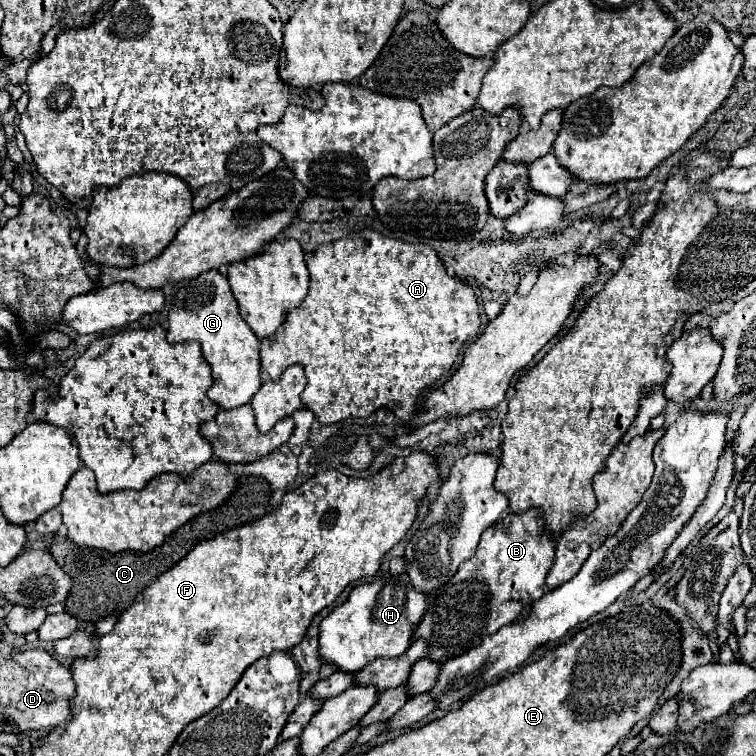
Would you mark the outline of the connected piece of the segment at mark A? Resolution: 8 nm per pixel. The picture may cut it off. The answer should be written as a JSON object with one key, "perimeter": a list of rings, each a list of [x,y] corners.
{"perimeter":[[[366,230],[366,234],[360,236],[350,236],[350,238],[340,238],[336,242],[330,244],[322,244],[316,248],[314,256],[308,260],[308,272],[310,272],[310,290],[308,296],[304,298],[304,302],[288,312],[286,320],[282,322],[282,326],[268,338],[262,338],[260,342],[260,358],[262,358],[262,374],[270,380],[280,378],[280,374],[286,370],[286,366],[292,364],[302,364],[306,370],[306,388],[302,392],[302,402],[306,404],[306,408],[310,408],[316,414],[316,420],[320,424],[334,424],[352,416],[370,416],[374,410],[378,408],[388,408],[392,410],[400,420],[412,420],[416,416],[416,406],[418,406],[418,398],[422,396],[422,392],[432,386],[436,380],[440,380],[456,362],[460,350],[474,340],[474,336],[480,334],[480,308],[478,308],[478,298],[474,288],[458,276],[450,276],[442,264],[442,260],[436,256],[436,252],[428,246],[428,244],[412,244],[412,242],[404,242],[404,240],[394,240],[394,238],[386,238],[384,234],[376,232],[376,230]]]}

